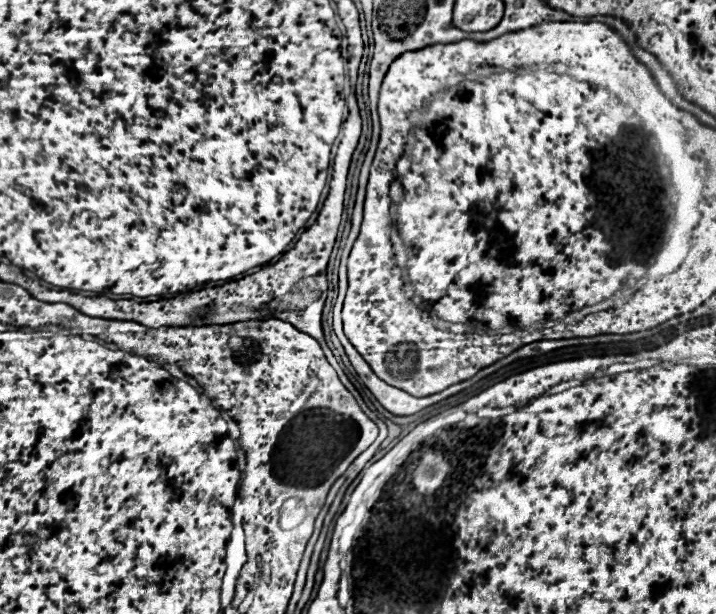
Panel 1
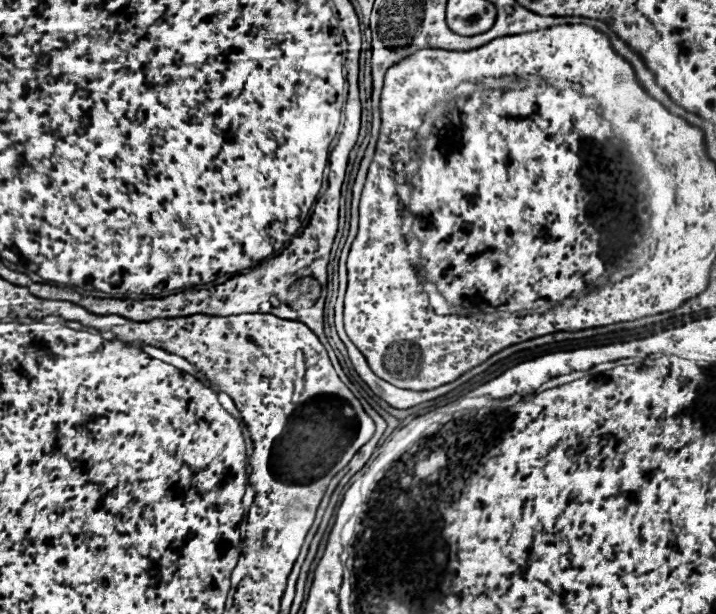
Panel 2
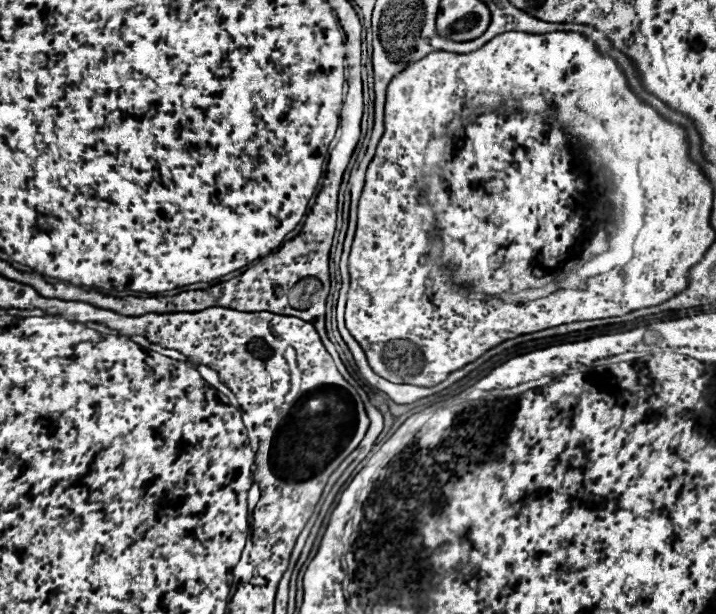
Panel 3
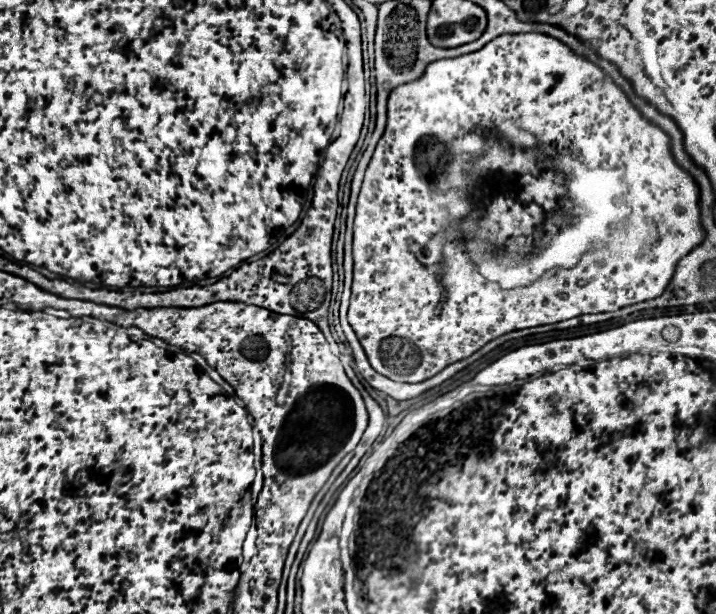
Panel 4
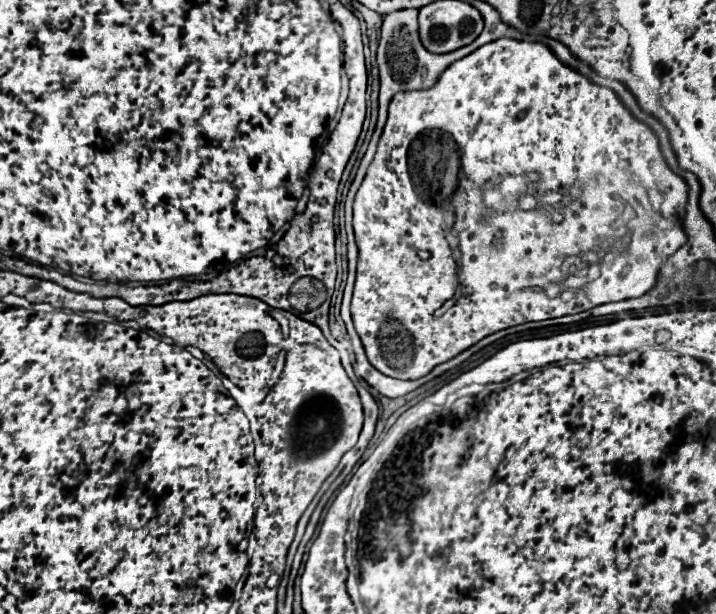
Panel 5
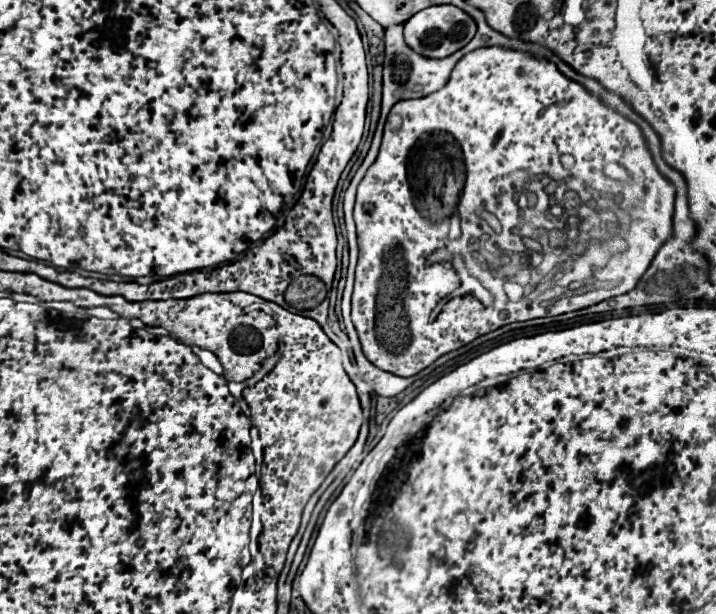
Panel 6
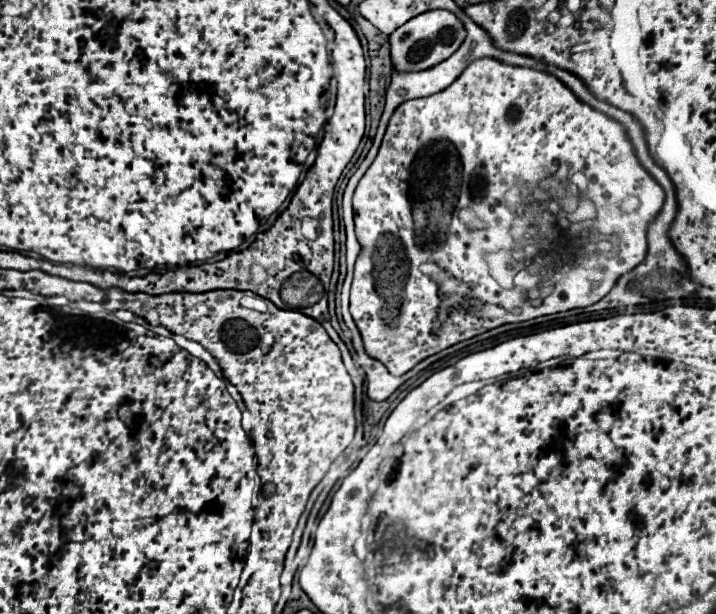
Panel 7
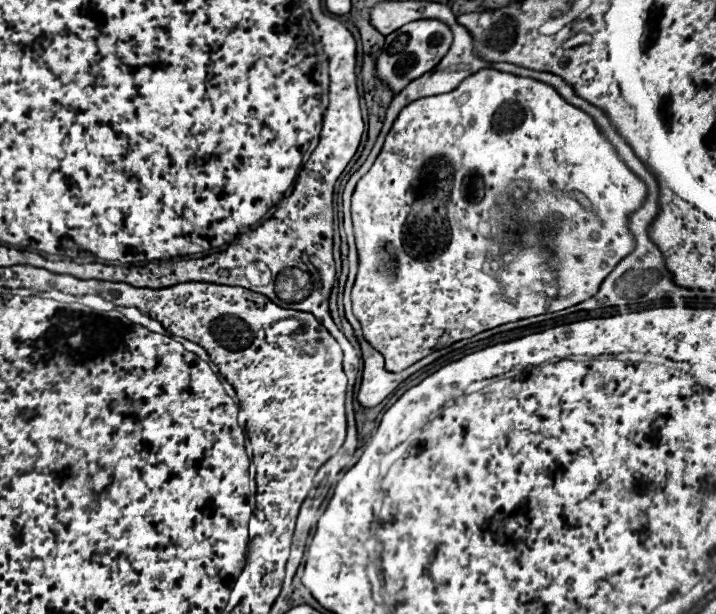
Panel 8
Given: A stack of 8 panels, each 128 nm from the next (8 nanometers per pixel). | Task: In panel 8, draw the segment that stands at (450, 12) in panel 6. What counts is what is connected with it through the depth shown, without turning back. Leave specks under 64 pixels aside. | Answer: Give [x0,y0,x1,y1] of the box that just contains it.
[376,18,454,94]

